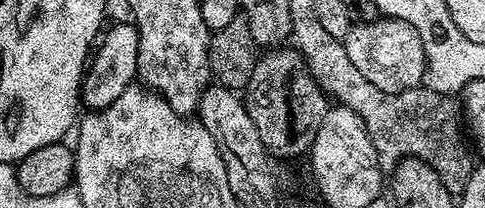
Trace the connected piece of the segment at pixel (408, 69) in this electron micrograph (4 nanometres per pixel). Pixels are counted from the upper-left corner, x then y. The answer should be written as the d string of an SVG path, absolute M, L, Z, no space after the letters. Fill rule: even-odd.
M384 16L365 24L353 23L343 42L346 54L350 54L350 62L354 62L354 67L365 76L366 82L374 82L378 90L401 92L423 85L424 74L428 71L428 59L422 38L418 30L410 26L410 22Z

